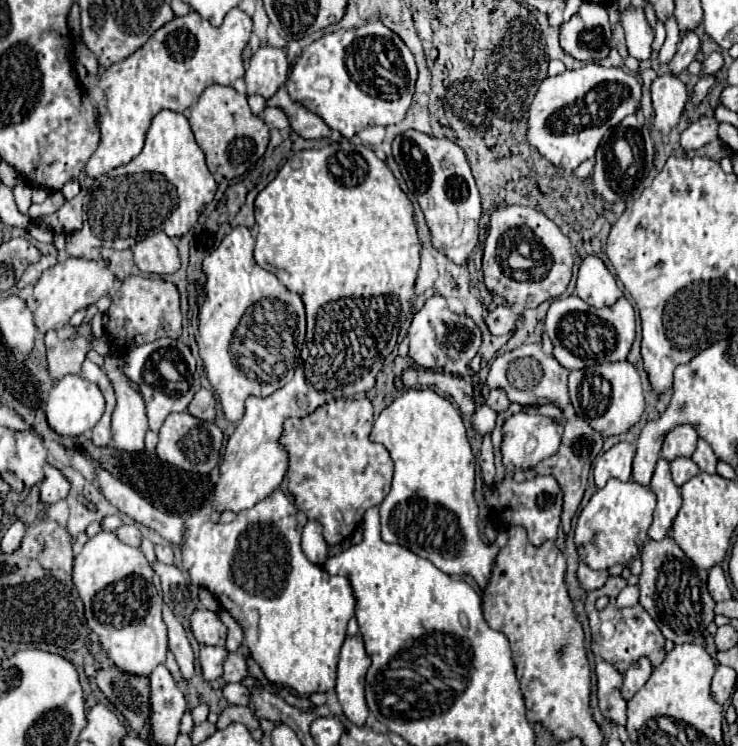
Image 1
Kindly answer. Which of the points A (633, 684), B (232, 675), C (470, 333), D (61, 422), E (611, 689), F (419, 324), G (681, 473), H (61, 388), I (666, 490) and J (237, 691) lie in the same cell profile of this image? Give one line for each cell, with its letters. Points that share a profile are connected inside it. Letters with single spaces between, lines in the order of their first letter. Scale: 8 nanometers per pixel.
A
B
C F
D H
E
G
I
J

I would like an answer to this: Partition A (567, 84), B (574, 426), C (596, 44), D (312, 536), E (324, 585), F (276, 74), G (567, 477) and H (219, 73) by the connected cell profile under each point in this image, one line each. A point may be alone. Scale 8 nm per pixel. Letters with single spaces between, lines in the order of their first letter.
A
B G
C
D
E
F
H

